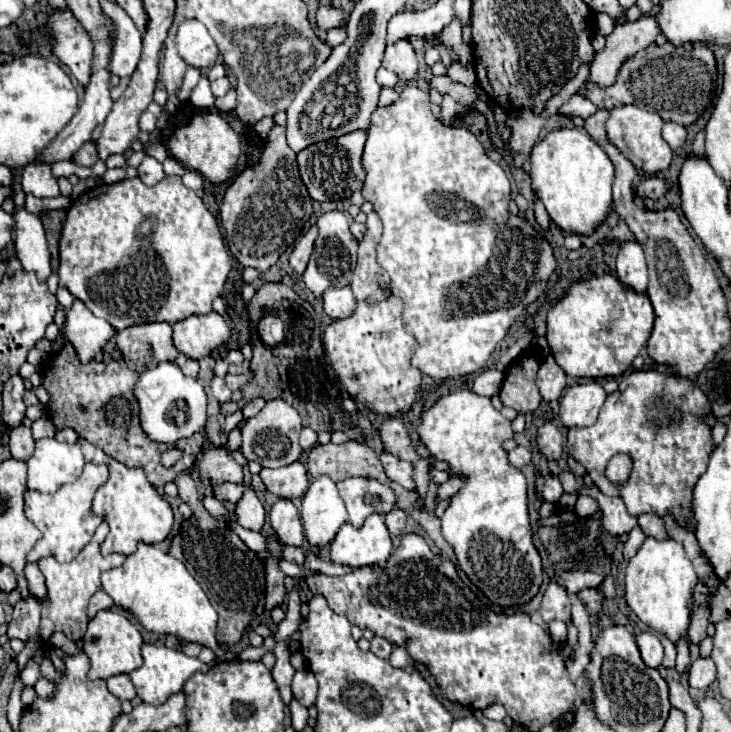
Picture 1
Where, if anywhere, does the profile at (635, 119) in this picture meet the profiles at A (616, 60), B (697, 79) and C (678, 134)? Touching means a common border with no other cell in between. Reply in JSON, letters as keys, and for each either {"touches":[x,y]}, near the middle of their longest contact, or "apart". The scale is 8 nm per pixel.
{"A":"apart","B":{"touches":[640,109]},"C":{"touches":[664,138]}}

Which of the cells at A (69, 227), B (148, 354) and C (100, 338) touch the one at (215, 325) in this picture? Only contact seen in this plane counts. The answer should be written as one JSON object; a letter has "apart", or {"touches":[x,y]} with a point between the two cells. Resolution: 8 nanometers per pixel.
{"A":{"touches":[192,315]},"B":{"touches":[172,340]},"C":"apart"}

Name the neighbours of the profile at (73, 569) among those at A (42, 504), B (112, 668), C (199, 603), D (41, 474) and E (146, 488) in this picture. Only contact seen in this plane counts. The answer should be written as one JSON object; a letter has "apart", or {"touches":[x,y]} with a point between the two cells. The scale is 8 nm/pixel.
{"A":{"touches":[76,554]},"B":{"touches":[85,631]},"C":{"touches":[109,569]},"D":"apart","E":{"touches":[104,540]}}

